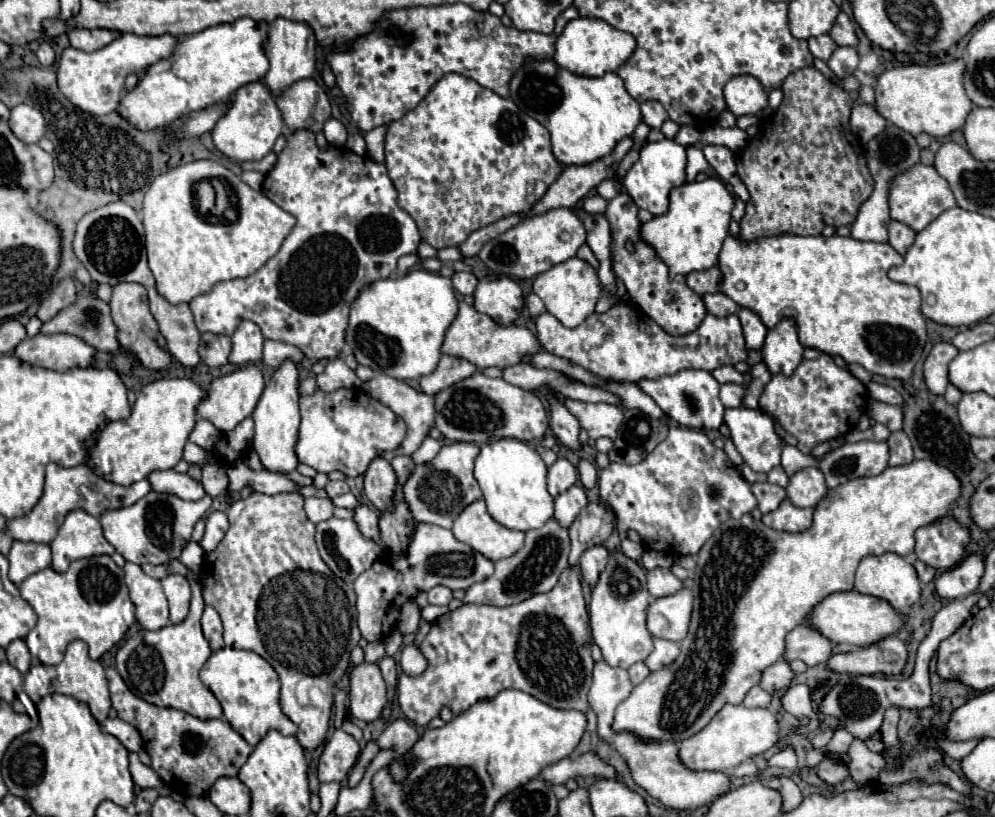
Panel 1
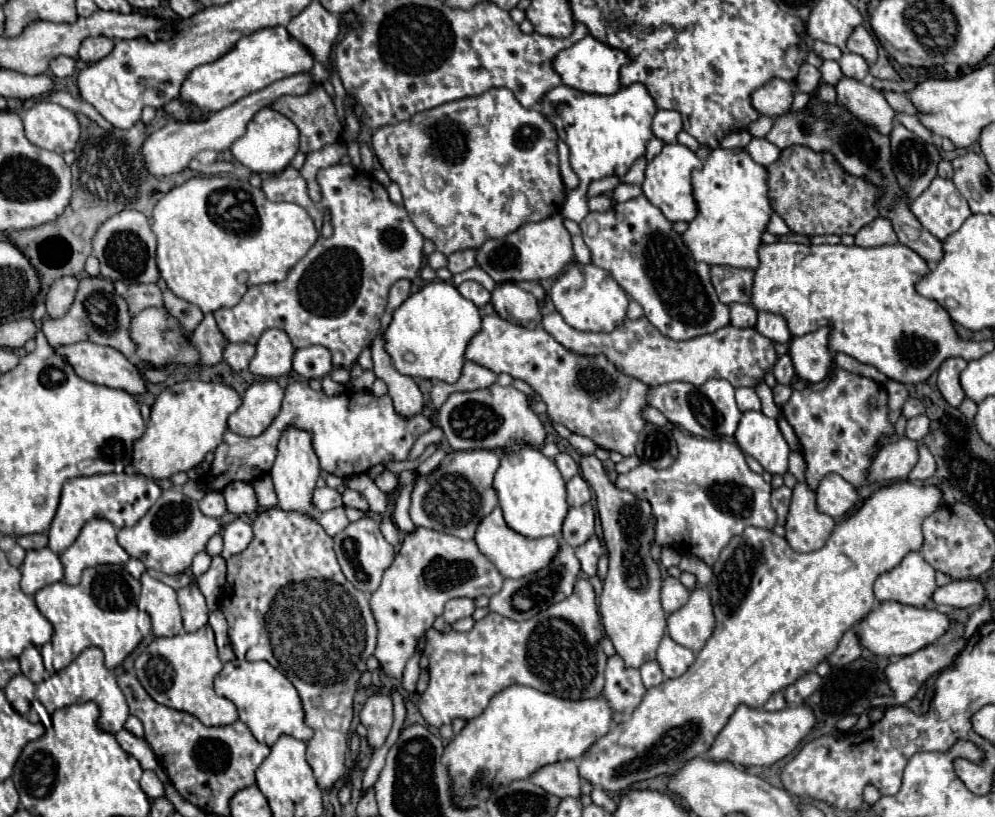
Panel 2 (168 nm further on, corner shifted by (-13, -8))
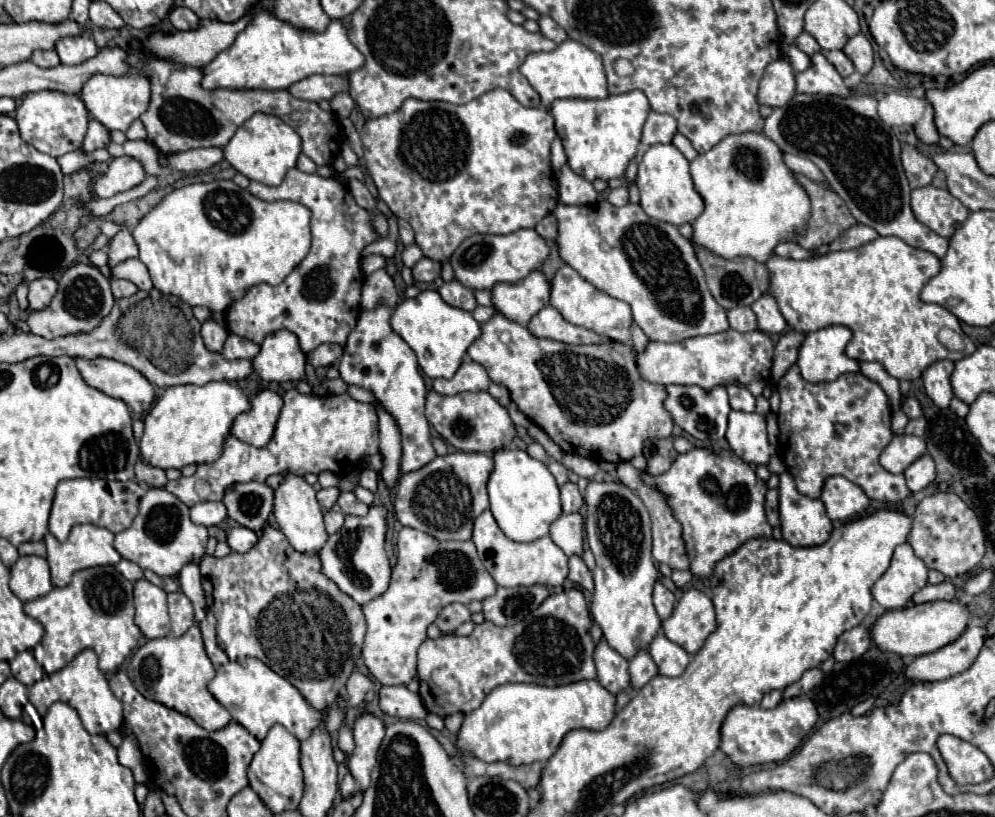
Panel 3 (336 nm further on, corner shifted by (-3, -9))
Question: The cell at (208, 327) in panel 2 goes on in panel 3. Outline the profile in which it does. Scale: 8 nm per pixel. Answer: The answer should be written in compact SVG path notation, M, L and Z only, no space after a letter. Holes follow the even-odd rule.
M210 318L210 320L206 320L206 322L202 324L200 336L202 336L202 340L204 340L204 346L206 346L210 352L220 352L222 346L224 346L224 342L226 342L226 338L228 338L228 330L226 330L220 322L216 322L216 320Z

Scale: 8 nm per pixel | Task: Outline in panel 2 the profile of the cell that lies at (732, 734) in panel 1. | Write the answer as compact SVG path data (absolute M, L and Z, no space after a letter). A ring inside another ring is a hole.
M740 705L726 727L716 737L714 745L706 753L714 761L730 761L734 765L772 765L786 755L790 755L798 743L810 733L810 729L816 725L814 711L806 705L786 707L782 711L764 711L764 709L752 709L746 705Z

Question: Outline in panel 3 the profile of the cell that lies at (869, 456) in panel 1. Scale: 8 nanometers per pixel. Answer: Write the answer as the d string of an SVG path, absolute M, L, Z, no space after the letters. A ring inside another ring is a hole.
M894 436L880 454L880 466L892 474L902 474L916 458L926 454L926 444L918 436Z

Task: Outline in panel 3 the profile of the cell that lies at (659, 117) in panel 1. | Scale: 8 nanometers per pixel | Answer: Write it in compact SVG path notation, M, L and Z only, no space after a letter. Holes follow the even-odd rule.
M650 112L642 130L642 144L668 144L672 142L672 136L676 132L676 120L670 114Z

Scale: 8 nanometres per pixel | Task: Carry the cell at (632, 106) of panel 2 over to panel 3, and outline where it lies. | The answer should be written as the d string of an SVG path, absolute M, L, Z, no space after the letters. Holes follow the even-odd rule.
M632 90L602 100L560 98L550 106L550 114L556 120L556 132L562 138L568 166L586 180L610 180L624 174L628 162L636 156L644 120L650 112L648 98L640 90Z

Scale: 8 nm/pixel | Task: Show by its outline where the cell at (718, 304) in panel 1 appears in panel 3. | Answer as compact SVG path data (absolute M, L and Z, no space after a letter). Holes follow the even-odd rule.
M736 306L728 310L728 322L732 330L738 332L752 332L756 330L756 316L750 306Z

